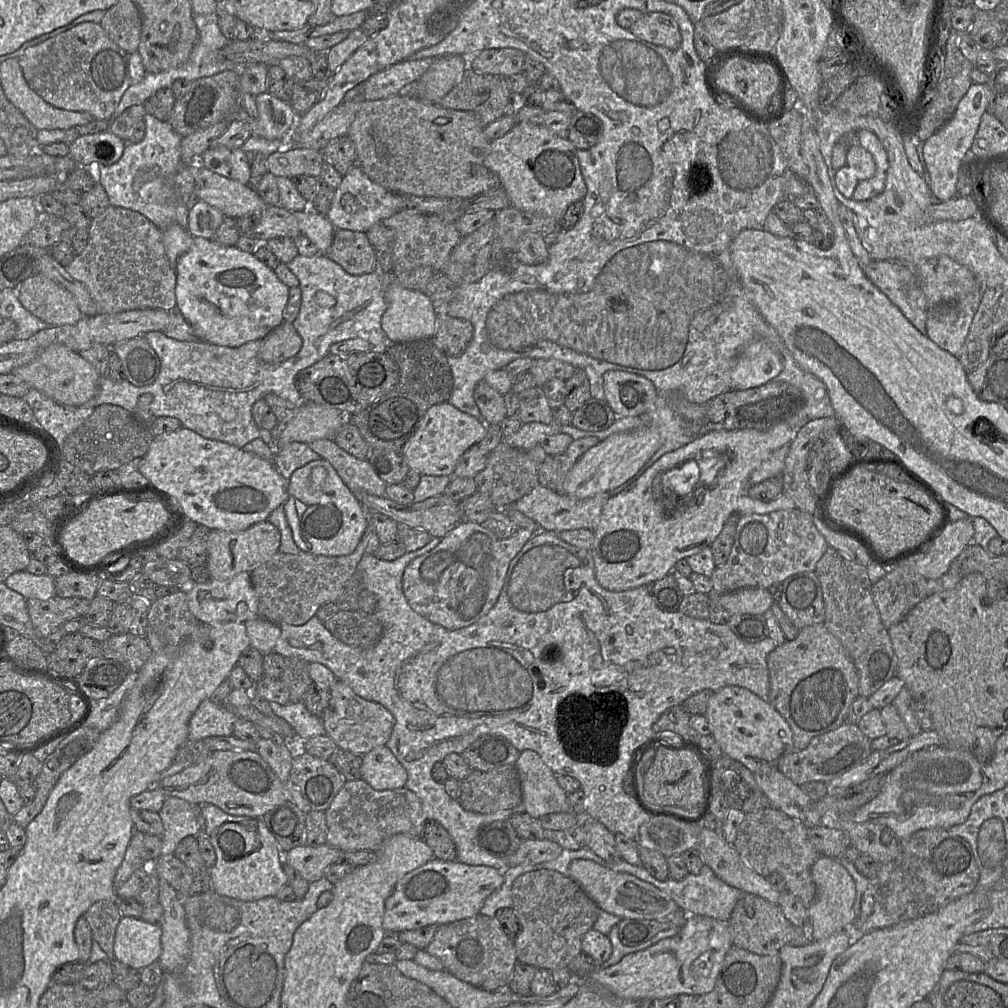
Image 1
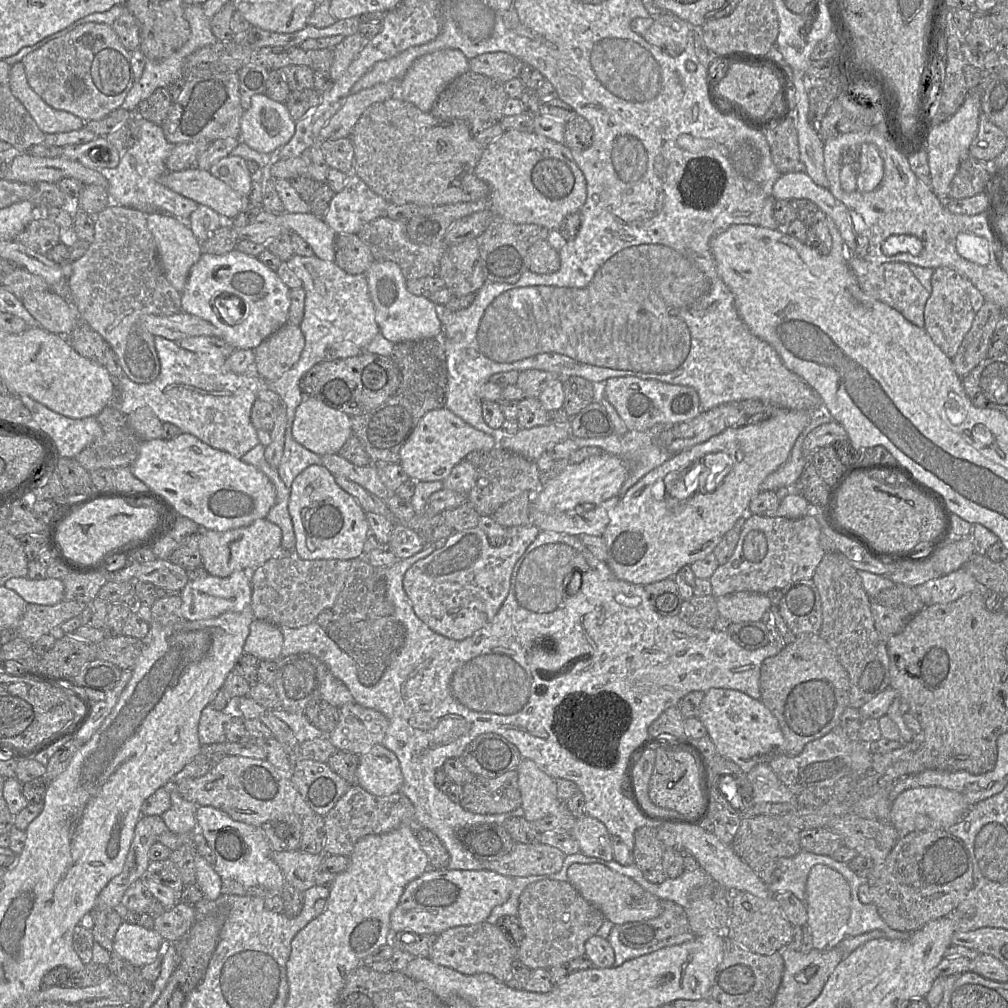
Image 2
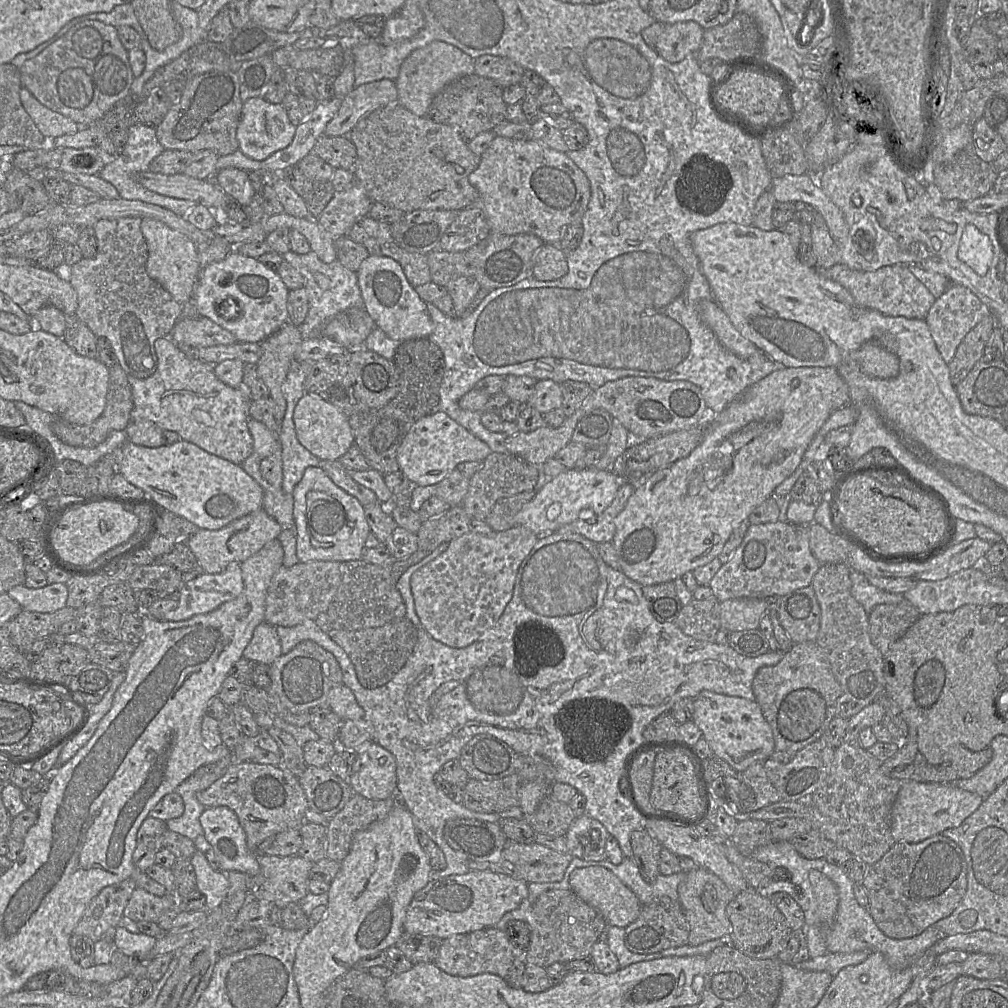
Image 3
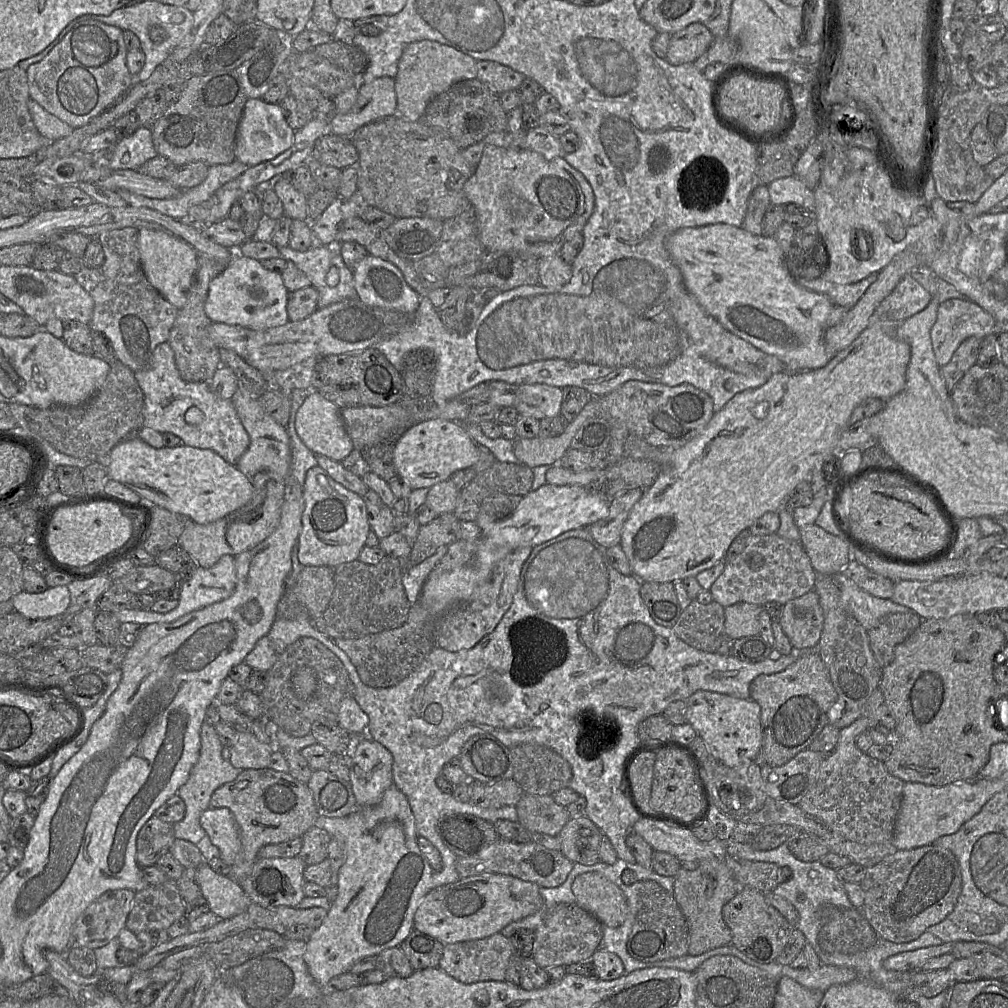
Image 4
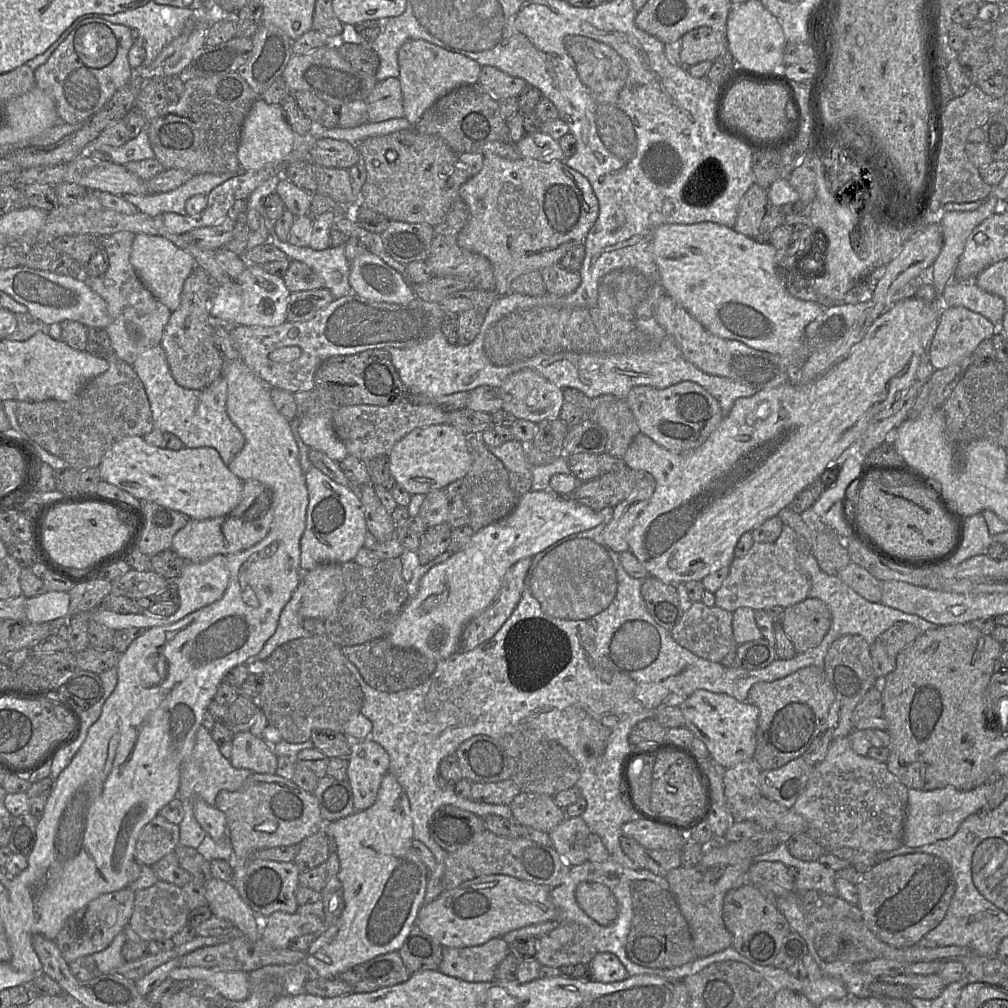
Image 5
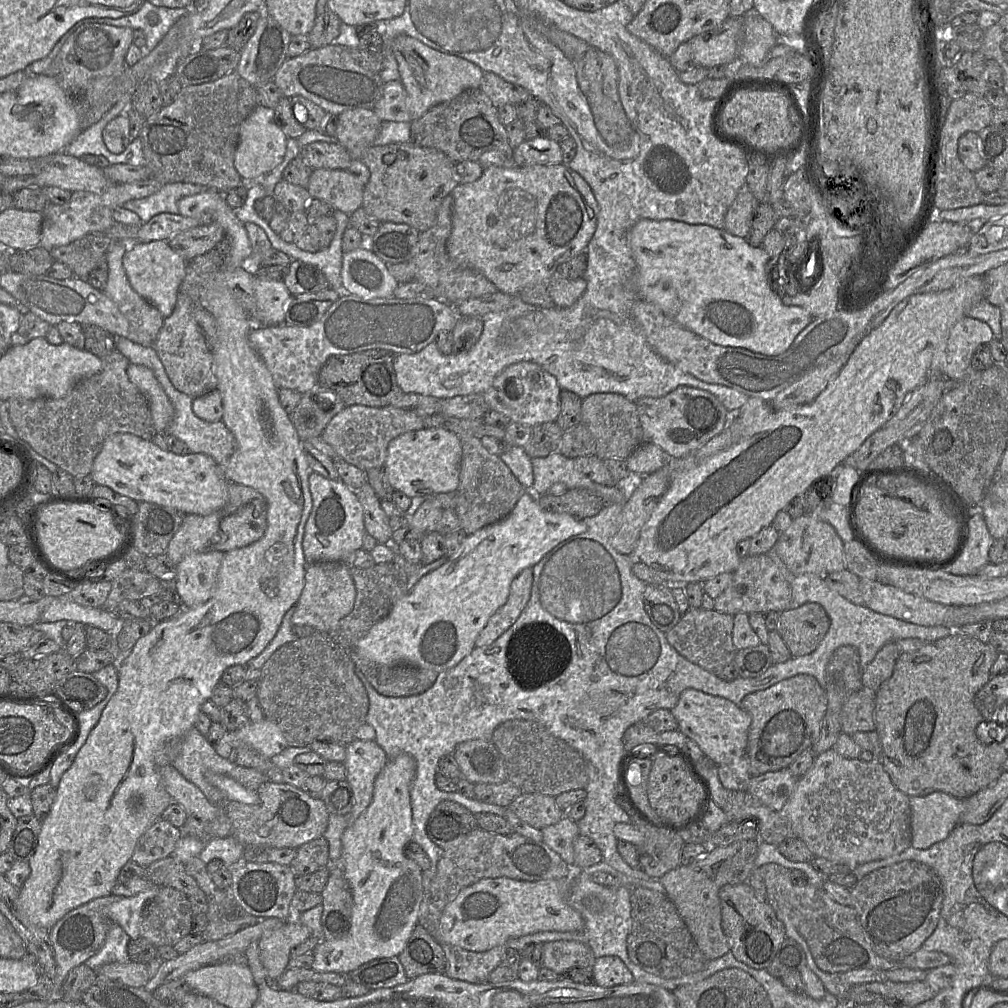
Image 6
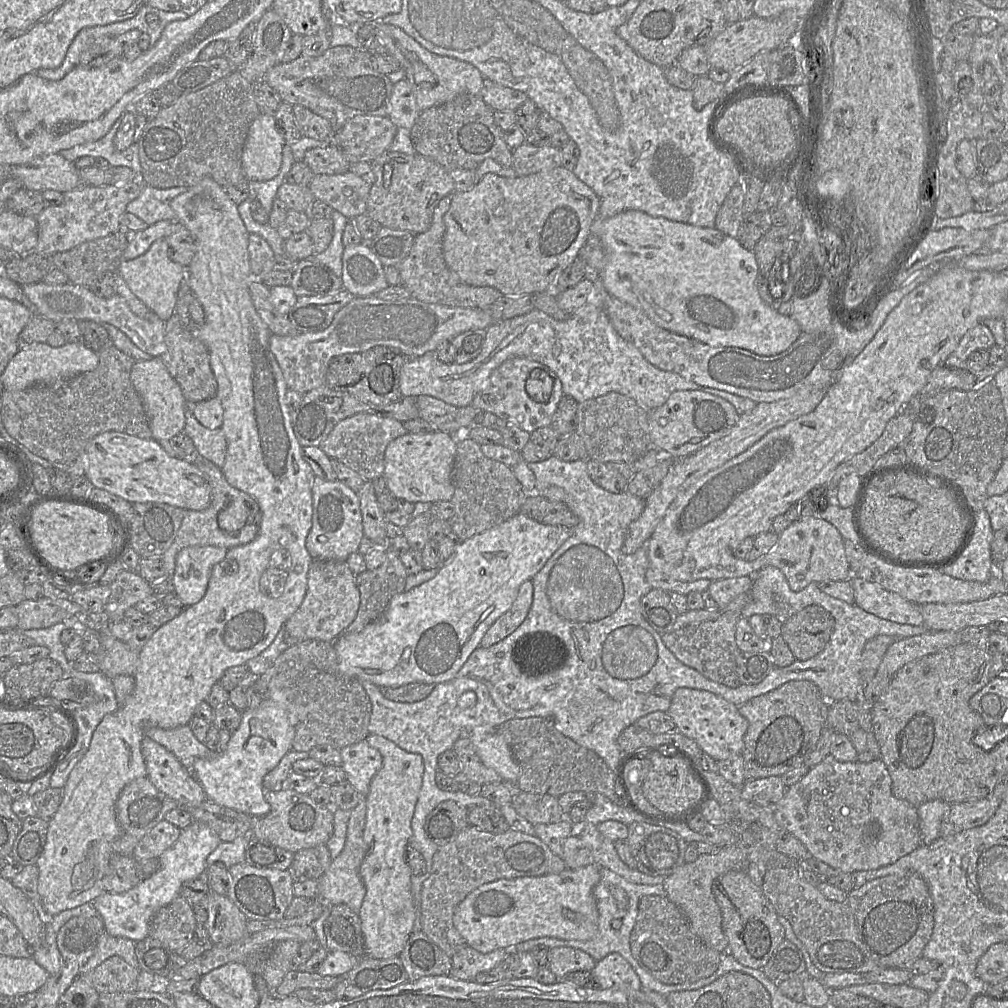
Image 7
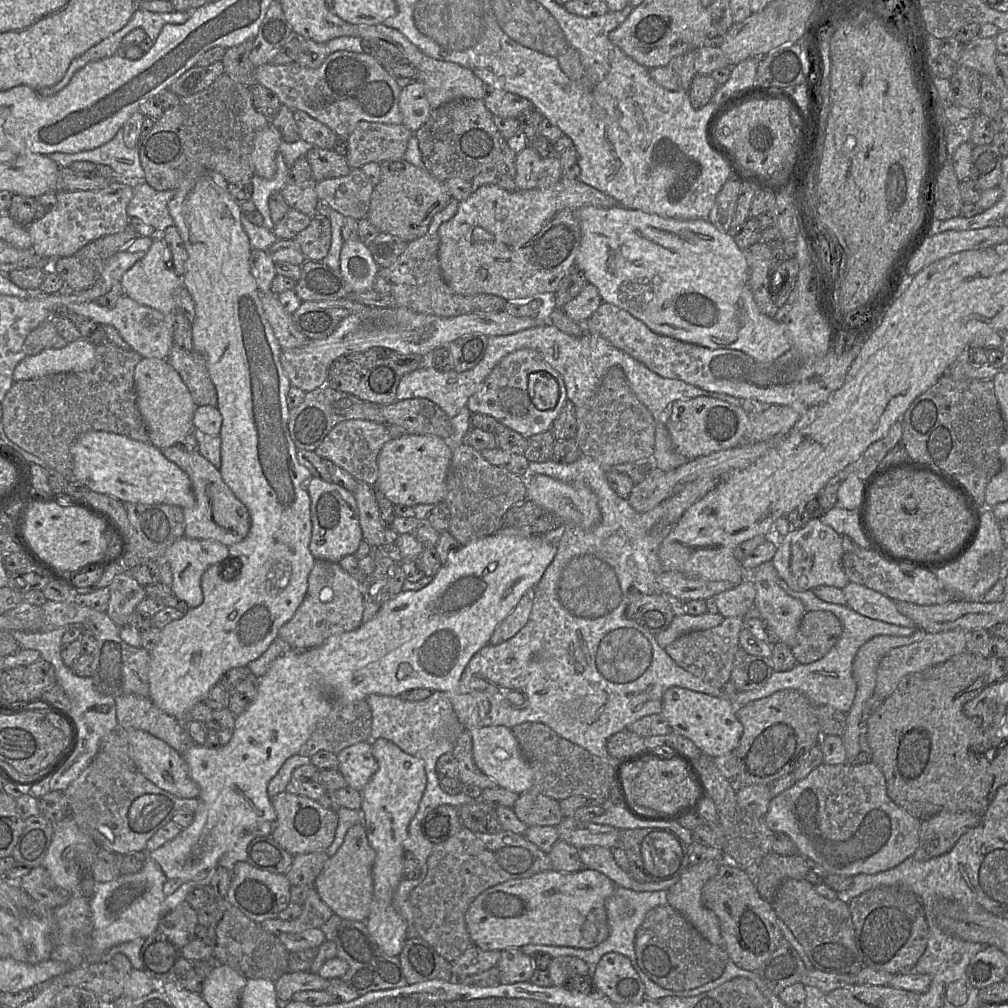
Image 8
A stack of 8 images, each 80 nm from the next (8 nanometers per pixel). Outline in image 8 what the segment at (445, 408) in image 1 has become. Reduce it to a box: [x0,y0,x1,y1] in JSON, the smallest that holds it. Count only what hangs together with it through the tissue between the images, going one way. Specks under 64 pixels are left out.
[375,434,453,507]

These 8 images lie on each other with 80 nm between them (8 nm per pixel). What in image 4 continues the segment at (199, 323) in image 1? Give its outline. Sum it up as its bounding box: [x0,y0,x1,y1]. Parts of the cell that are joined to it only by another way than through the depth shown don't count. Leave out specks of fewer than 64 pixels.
[204,256,289,330]

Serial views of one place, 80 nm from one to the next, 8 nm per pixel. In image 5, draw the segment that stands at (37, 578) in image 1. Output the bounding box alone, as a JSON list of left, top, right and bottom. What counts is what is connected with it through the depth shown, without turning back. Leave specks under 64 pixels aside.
[25,591,70,623]

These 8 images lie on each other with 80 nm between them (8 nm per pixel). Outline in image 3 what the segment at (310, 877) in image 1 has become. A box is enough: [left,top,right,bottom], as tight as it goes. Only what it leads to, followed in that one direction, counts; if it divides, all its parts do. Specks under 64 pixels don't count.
[250,855,313,907]

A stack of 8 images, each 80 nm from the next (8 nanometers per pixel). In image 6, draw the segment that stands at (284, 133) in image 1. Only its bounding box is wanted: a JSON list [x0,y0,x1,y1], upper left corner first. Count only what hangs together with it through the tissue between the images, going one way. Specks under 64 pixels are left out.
[235,105,288,180]

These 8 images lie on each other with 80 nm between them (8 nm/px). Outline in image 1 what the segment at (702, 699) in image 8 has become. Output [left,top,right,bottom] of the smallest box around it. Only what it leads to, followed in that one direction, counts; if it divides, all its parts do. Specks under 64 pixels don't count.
[703,686,795,773]

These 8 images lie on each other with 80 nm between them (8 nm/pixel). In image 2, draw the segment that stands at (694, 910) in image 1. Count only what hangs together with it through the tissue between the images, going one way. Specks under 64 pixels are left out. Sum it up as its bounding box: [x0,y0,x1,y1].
[601,860,713,908]

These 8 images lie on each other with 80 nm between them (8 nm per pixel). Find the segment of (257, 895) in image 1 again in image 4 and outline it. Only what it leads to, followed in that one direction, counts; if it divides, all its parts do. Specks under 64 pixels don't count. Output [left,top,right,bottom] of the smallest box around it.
[200,807,241,867]

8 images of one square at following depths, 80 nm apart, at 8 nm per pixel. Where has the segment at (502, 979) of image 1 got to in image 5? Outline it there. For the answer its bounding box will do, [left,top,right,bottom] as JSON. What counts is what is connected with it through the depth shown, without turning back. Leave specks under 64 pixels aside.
[439,938,509,983]

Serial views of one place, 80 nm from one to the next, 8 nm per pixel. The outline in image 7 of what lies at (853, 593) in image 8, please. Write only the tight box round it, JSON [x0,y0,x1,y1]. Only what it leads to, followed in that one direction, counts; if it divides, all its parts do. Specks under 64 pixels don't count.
[851,576,923,625]

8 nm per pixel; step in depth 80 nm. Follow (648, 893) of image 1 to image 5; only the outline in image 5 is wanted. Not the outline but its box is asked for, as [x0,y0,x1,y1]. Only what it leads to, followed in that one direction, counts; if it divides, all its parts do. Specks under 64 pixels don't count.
[575,882,618,926]

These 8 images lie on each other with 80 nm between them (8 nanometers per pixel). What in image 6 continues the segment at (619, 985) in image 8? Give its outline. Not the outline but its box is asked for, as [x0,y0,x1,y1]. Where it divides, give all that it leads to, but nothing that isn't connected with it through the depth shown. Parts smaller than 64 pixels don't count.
[591,956,634,987]

